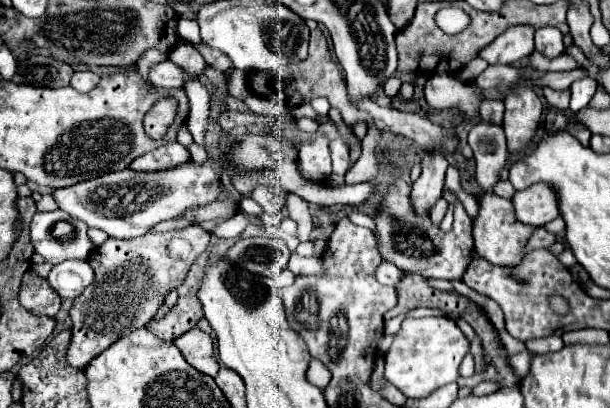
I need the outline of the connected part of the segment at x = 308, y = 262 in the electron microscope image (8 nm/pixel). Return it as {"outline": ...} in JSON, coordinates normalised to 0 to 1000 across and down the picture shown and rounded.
{"outline":[[[477,620],[472,659],[477,659],[484,674],[510,674],[530,664],[530,645],[523,630],[493,630],[487,620]]]}

